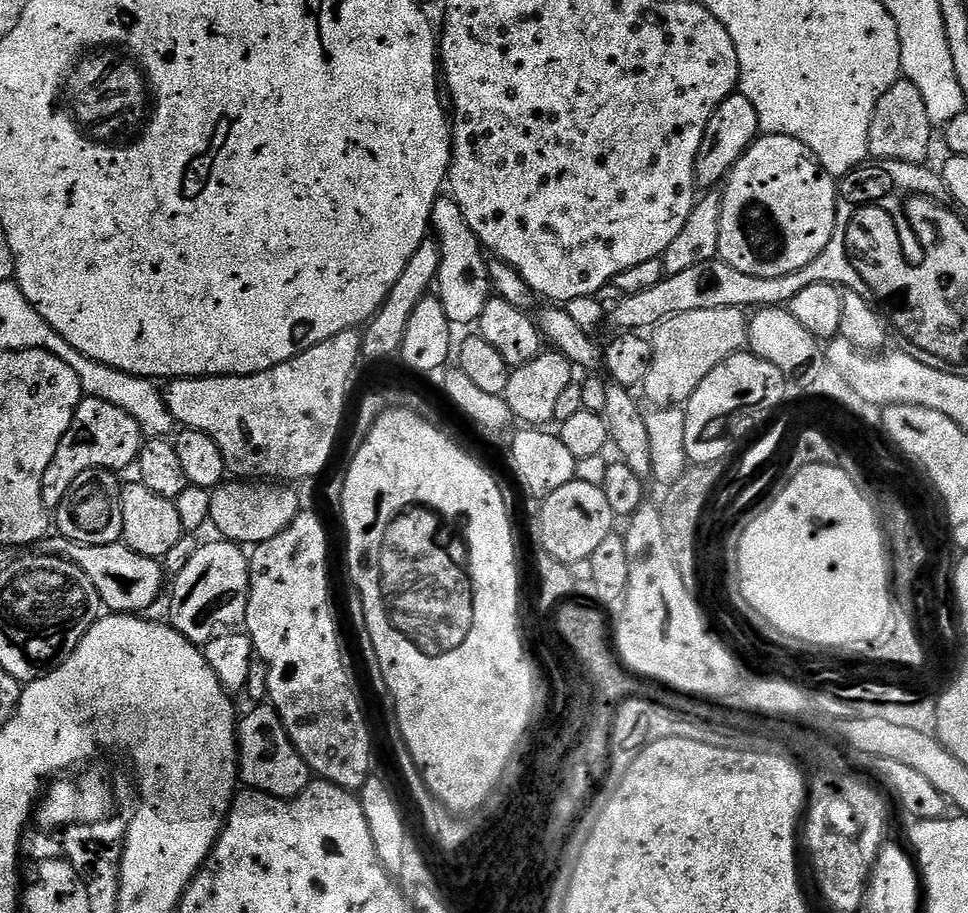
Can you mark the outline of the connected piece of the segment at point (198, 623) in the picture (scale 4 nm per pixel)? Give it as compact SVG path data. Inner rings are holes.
M223 538L217 541L217 544L201 543L194 558L186 562L181 572L175 573L173 580L176 581L170 584L172 597L168 600L167 623L197 646L208 644L220 633L243 625L248 605L249 557L241 545Z

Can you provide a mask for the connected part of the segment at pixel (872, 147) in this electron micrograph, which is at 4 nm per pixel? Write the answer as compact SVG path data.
M898 79L874 106L874 118L870 118L868 155L877 160L897 160L907 164L924 164L932 148L934 126L926 114L926 102L914 82Z

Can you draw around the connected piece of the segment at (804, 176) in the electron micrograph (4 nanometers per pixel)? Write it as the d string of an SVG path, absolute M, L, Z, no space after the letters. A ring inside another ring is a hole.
M761 135L752 141L752 145L744 152L744 157L732 167L732 171L723 181L720 198L720 233L718 234L719 259L734 266L734 270L742 270L742 274L754 274L758 278L782 278L786 274L794 274L798 270L802 270L807 264L814 262L814 258L818 258L818 254L822 254L822 250L826 250L826 246L834 234L837 187L837 181L816 161L810 149L802 146L802 142L785 136Z

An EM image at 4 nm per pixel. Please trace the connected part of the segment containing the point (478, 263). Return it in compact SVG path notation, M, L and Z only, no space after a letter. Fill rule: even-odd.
M441 195L437 200L432 211L430 228L436 243L440 245L440 269L434 288L446 310L446 318L454 326L475 325L494 292L491 278L488 277L489 261L484 260L485 249L474 230L470 230L458 202L451 195Z

